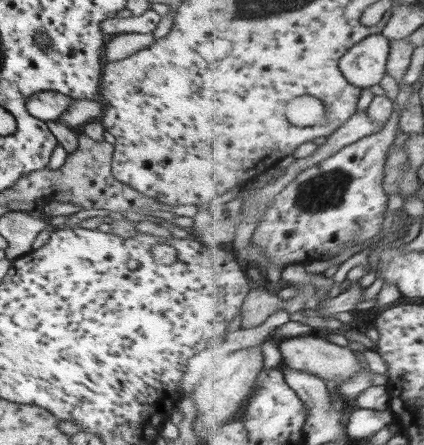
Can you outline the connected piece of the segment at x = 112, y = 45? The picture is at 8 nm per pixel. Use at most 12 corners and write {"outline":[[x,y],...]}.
{"outline":[[120,33],[104,47],[106,64],[125,60],[155,41],[152,33]]}

